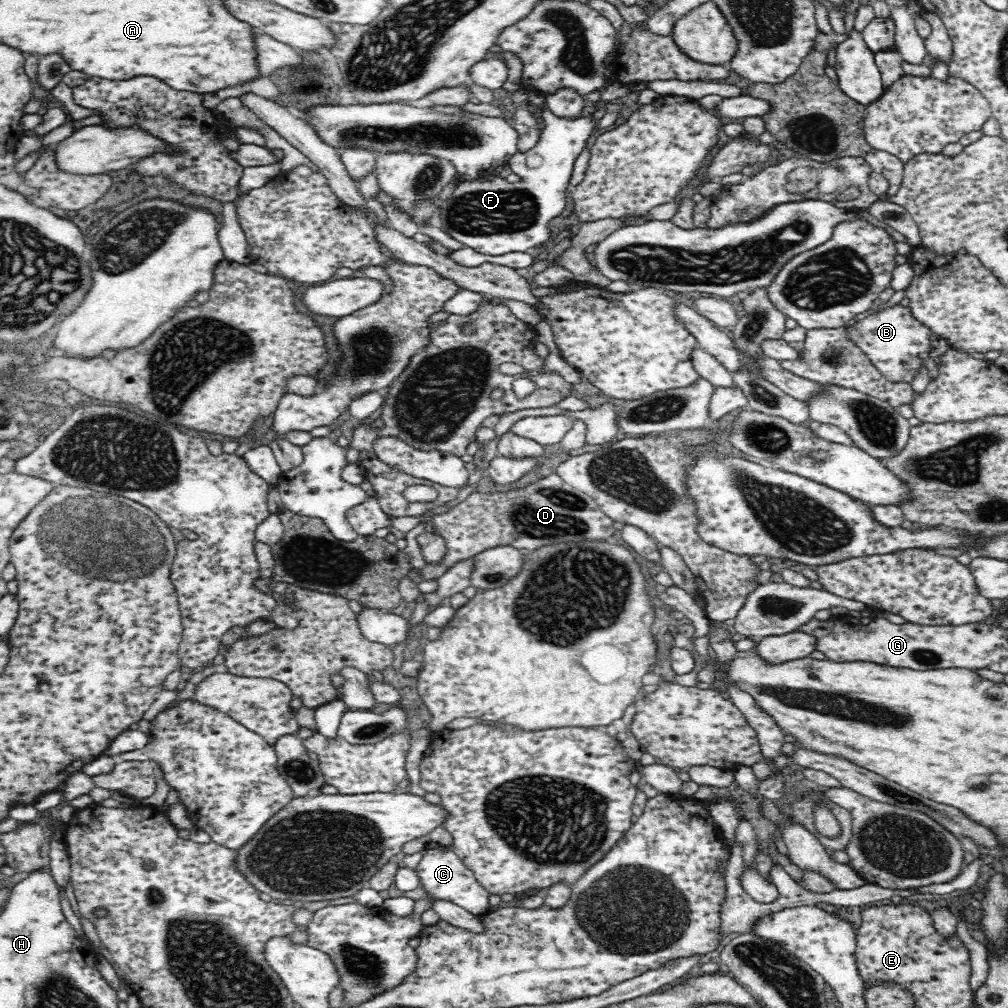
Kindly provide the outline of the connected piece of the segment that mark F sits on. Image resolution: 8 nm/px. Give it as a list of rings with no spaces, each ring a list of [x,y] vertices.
[[[548,109],[541,113],[543,123],[536,146],[512,157],[513,170],[523,181],[510,183],[495,174],[474,181],[464,180],[447,199],[437,203],[435,213],[441,220],[442,230],[464,246],[495,257],[508,252],[526,252],[556,235],[548,222],[564,212],[574,160],[586,148],[599,120],[591,114],[565,119]]]

